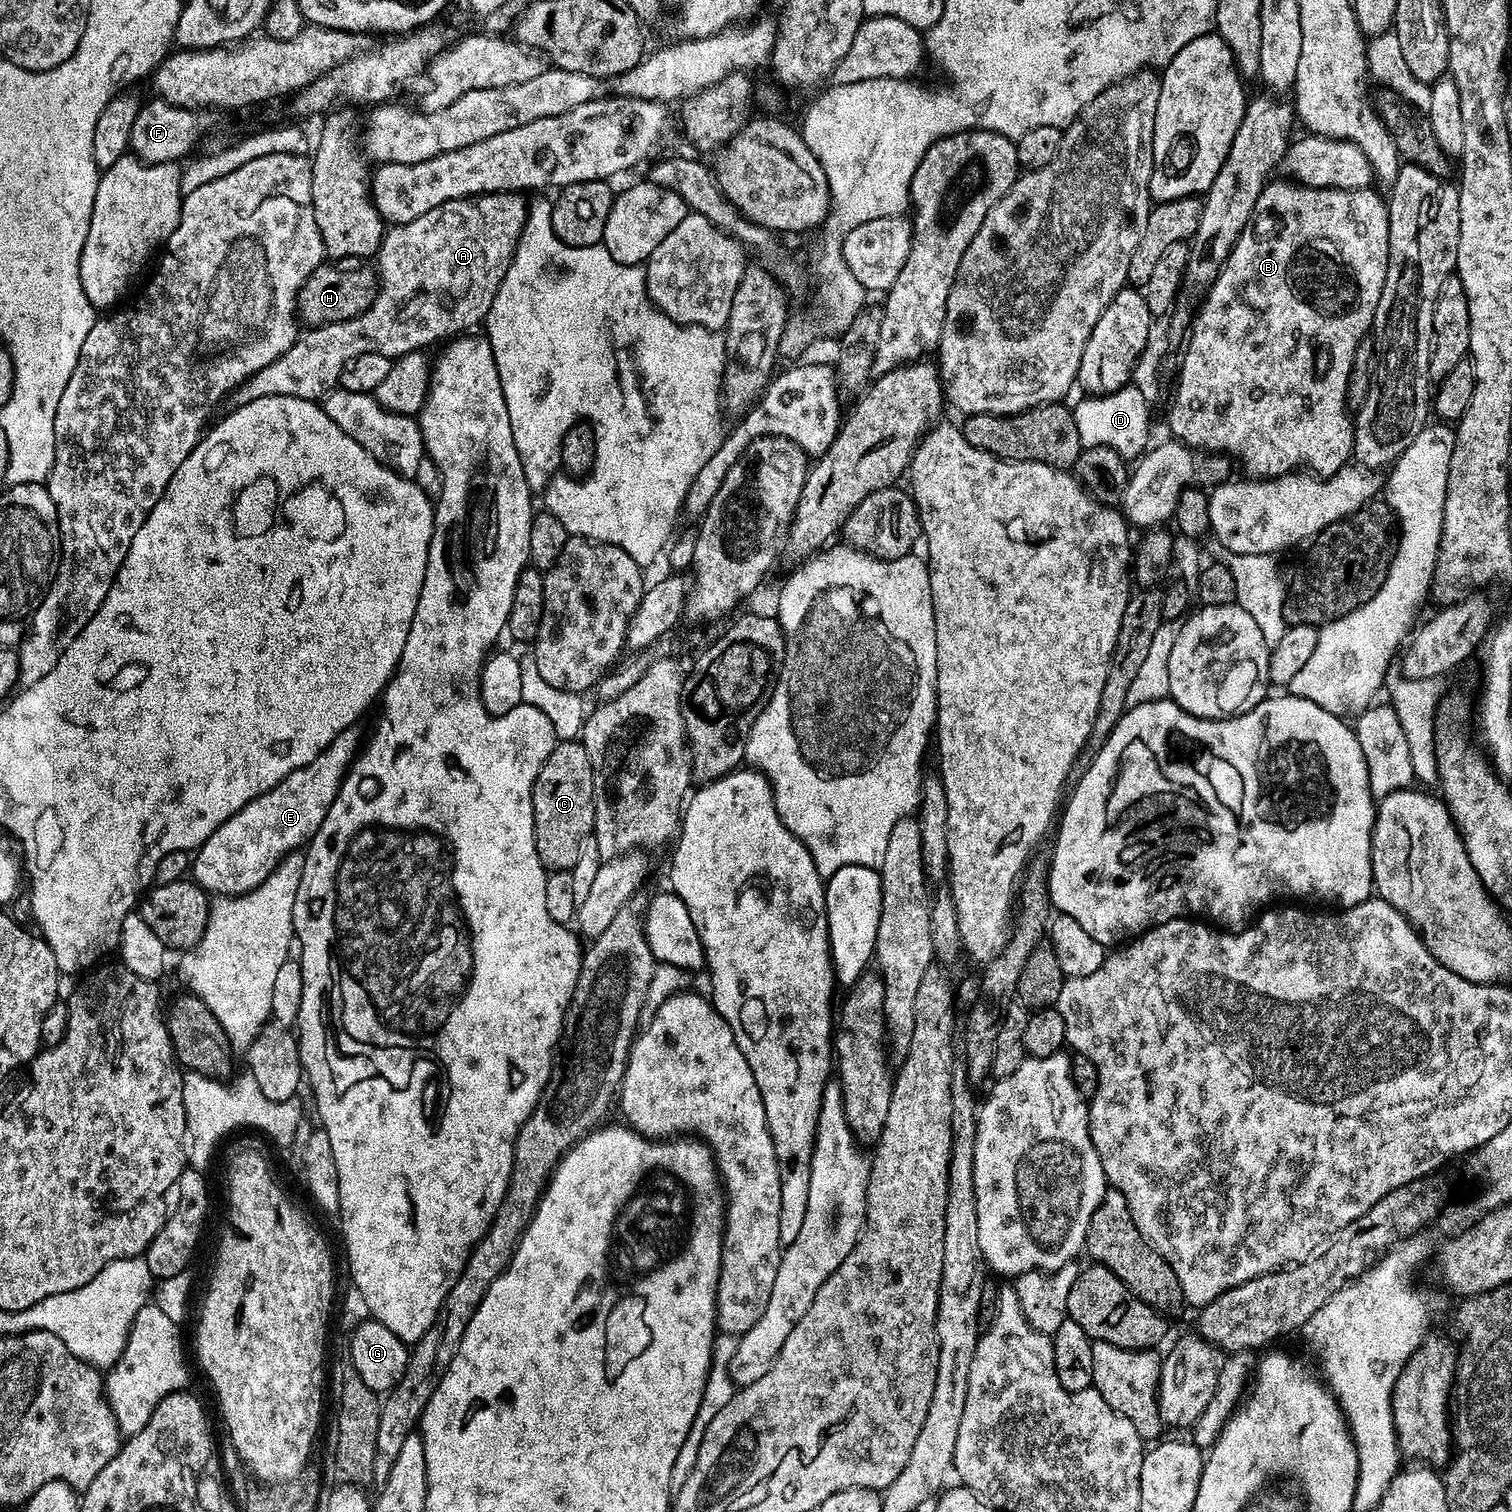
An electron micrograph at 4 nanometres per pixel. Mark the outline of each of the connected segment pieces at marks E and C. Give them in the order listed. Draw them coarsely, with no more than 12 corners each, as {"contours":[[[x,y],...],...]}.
{"contours":[[[342,730],[314,762],[195,849],[205,892],[253,892],[322,826],[362,747]],[[562,740],[532,783],[534,842],[571,872],[596,826],[590,754]]]}

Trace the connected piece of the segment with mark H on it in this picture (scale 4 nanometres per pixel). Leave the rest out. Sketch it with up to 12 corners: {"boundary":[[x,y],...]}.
{"boundary":[[325,262],[296,315],[308,328],[346,322],[374,302],[368,262]]}

